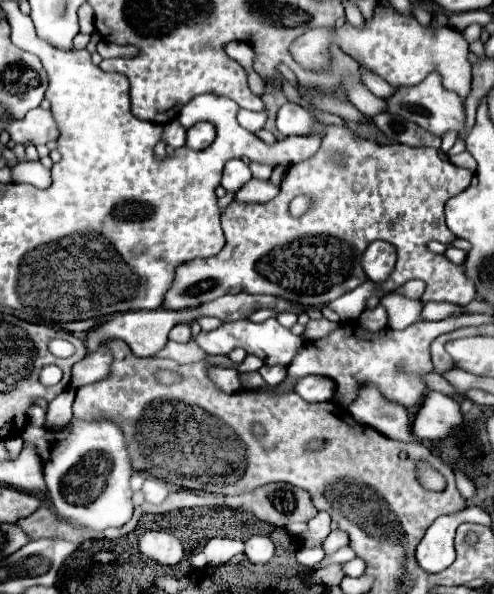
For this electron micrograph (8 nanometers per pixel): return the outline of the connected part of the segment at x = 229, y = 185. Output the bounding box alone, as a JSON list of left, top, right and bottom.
[222,158,252,192]

